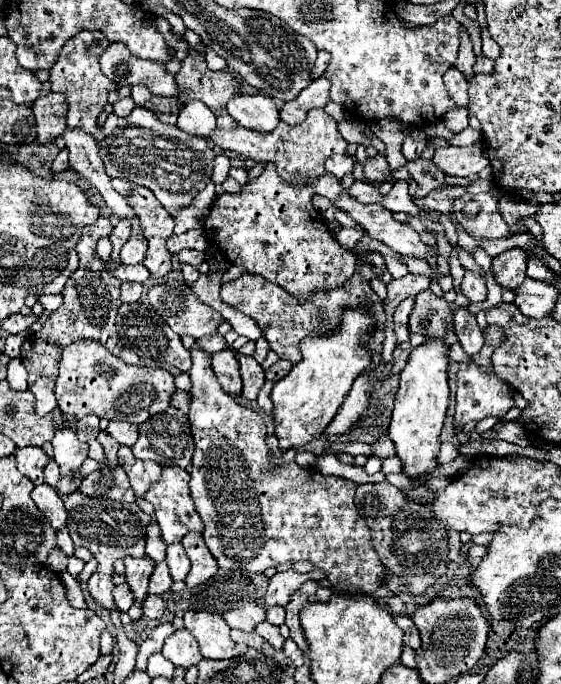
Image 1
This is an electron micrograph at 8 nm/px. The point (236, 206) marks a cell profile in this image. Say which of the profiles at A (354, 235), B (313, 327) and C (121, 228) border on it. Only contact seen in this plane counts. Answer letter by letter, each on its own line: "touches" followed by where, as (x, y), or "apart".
A: touches (338, 243)
B: touches (309, 294)
C: apart

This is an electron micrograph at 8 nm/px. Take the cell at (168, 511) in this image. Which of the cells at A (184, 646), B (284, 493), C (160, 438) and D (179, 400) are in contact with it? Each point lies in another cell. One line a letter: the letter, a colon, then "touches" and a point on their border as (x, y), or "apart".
A: apart
B: touches (194, 504)
C: touches (175, 465)
D: apart

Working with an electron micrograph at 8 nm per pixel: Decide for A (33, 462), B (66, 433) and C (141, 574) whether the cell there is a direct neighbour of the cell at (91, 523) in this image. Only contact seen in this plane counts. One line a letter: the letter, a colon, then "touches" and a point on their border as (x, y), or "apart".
A: apart
B: touches (70, 492)
C: touches (133, 556)

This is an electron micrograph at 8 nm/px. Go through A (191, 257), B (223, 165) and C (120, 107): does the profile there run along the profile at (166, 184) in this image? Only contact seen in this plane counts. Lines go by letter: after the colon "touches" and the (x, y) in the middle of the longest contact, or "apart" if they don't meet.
A: apart
B: touches (212, 169)
C: touches (126, 115)

